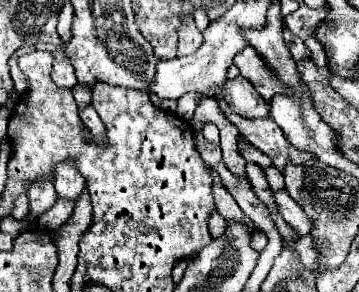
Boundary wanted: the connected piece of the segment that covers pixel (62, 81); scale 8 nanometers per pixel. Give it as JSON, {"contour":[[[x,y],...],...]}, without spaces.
{"contour":[[[57,50],[55,54],[55,64],[53,64],[53,82],[61,88],[73,88],[77,84],[77,76],[73,72],[73,66],[67,62],[67,56],[63,50]]]}

